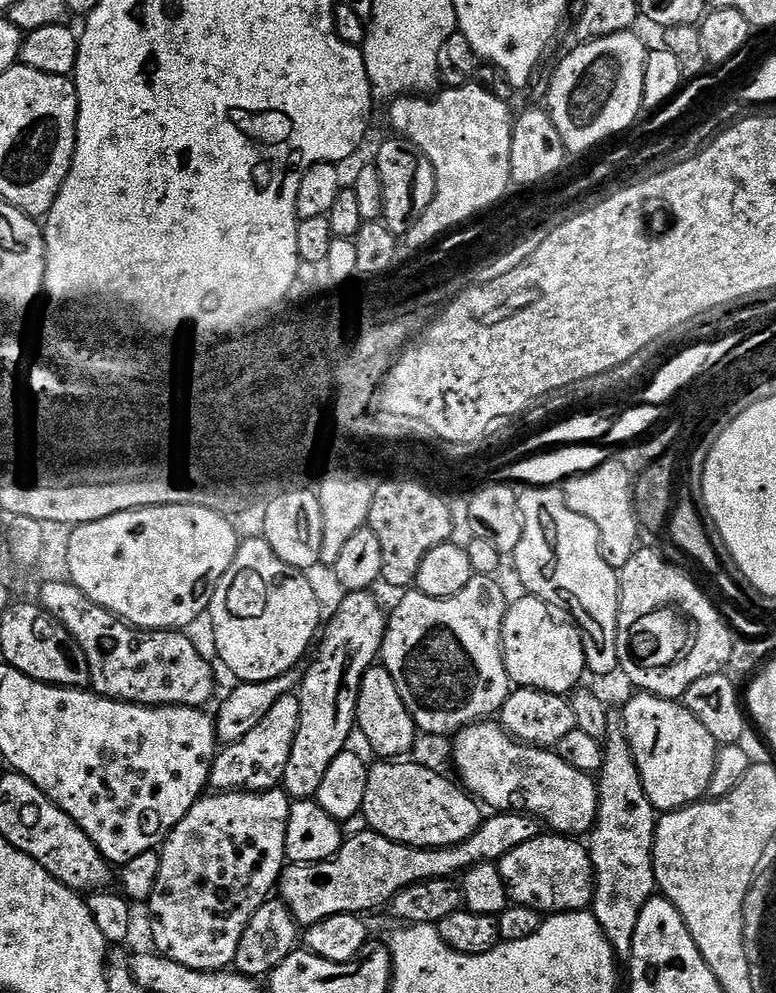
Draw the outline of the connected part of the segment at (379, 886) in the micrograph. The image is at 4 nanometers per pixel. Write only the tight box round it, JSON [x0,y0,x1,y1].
[278,812,541,926]

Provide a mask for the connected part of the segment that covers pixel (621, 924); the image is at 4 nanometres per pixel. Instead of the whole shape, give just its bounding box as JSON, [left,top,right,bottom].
[590,718,658,958]

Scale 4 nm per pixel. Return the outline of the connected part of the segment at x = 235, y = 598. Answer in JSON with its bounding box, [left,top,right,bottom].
[210,539,322,684]

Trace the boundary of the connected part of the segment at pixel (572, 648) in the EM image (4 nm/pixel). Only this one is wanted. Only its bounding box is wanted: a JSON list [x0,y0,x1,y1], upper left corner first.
[502,595,586,696]

